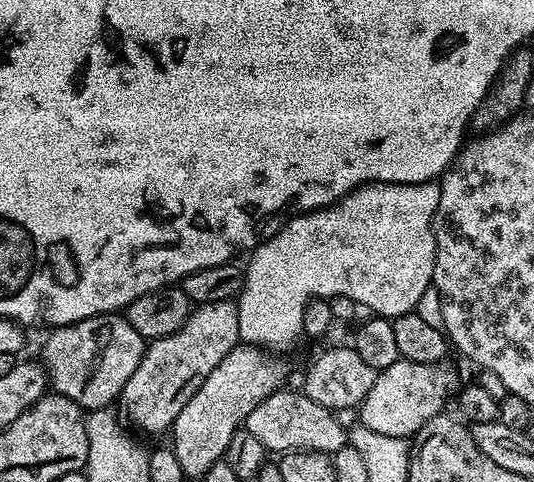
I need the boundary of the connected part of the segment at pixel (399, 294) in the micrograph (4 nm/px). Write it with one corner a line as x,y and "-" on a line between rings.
365,183
357,187
349,195
343,195
337,203
329,207
320,207
317,211
305,211
296,213
285,222
284,227
278,233
274,233
265,243
259,243
256,250
247,256
248,267
243,268
244,287
240,290
235,300
238,309
238,333
241,340
248,345
263,346
268,349
277,349
283,343
300,337
302,333
302,313
307,303
317,299
333,299
334,297
354,297
363,307
367,307
373,316
386,319
397,319
399,315
410,315
417,310
416,307
424,299
424,294
432,287
434,277
434,261
436,260
436,238
432,232
432,218
438,209
438,197
440,196
440,184
431,183

